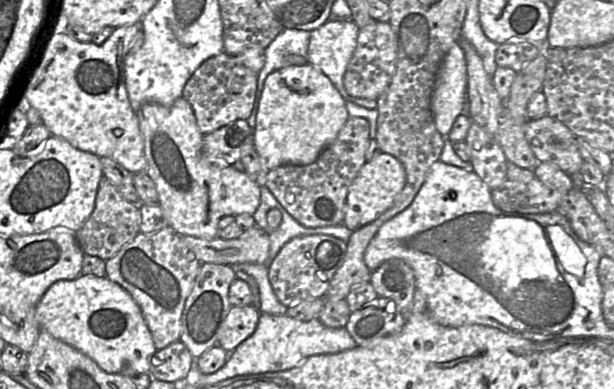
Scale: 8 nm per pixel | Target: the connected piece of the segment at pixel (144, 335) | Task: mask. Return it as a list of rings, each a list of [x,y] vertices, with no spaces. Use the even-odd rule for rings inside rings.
[[[80,273],[74,280],[54,282],[38,302],[35,317],[41,330],[81,351],[107,373],[122,373],[126,367],[139,373],[150,372],[151,357],[157,349],[141,309],[128,291],[106,276],[98,277]]]

